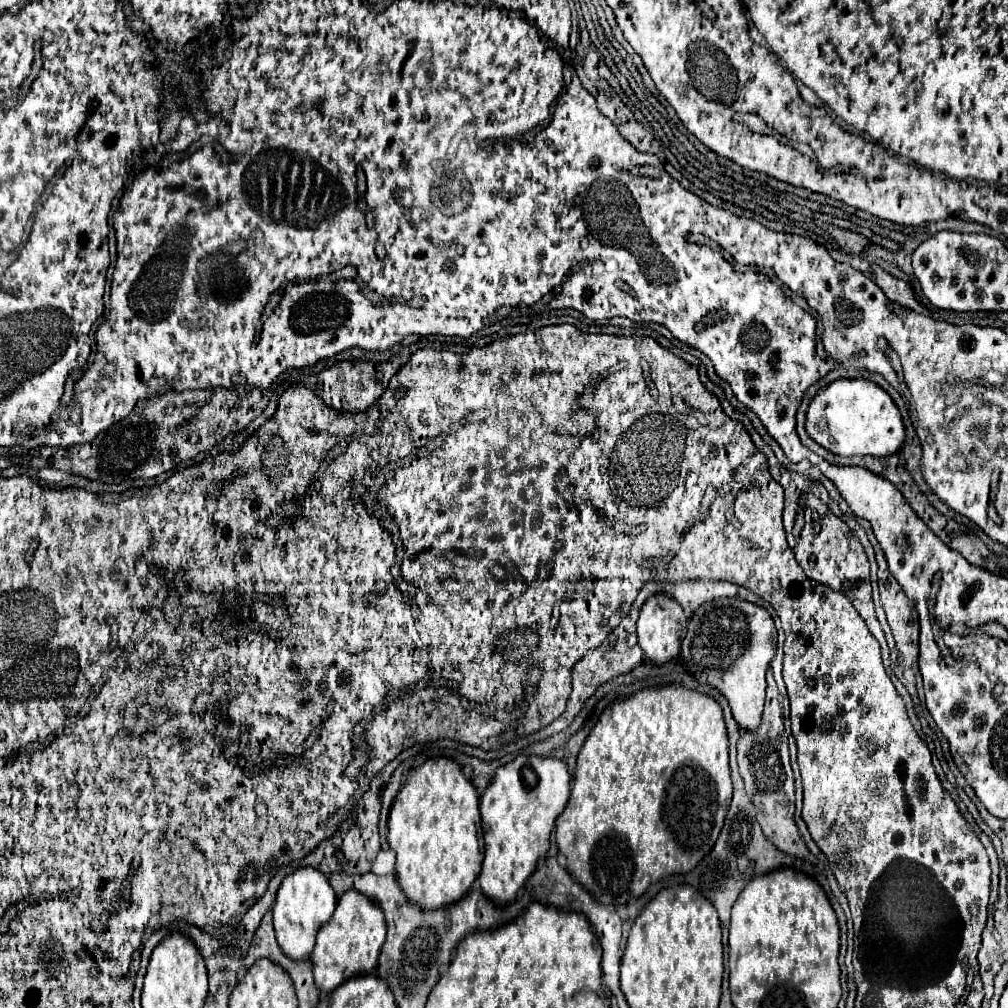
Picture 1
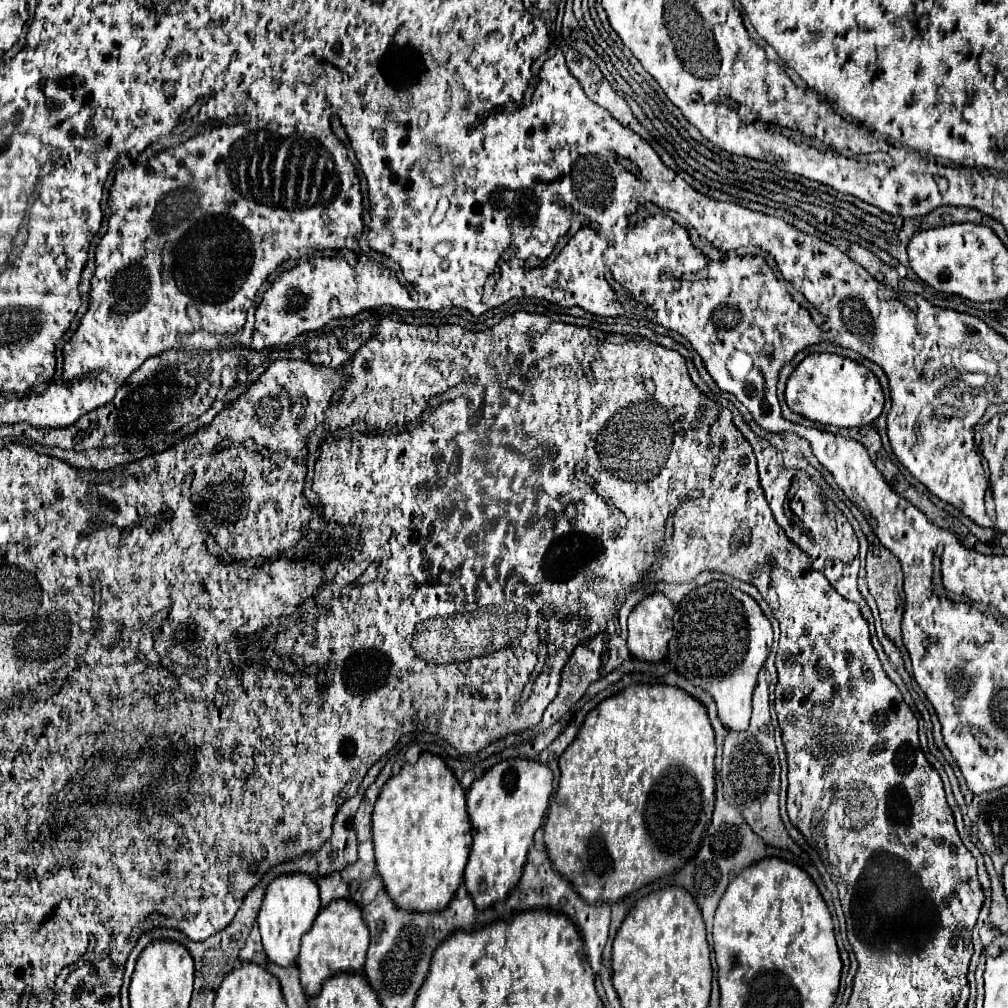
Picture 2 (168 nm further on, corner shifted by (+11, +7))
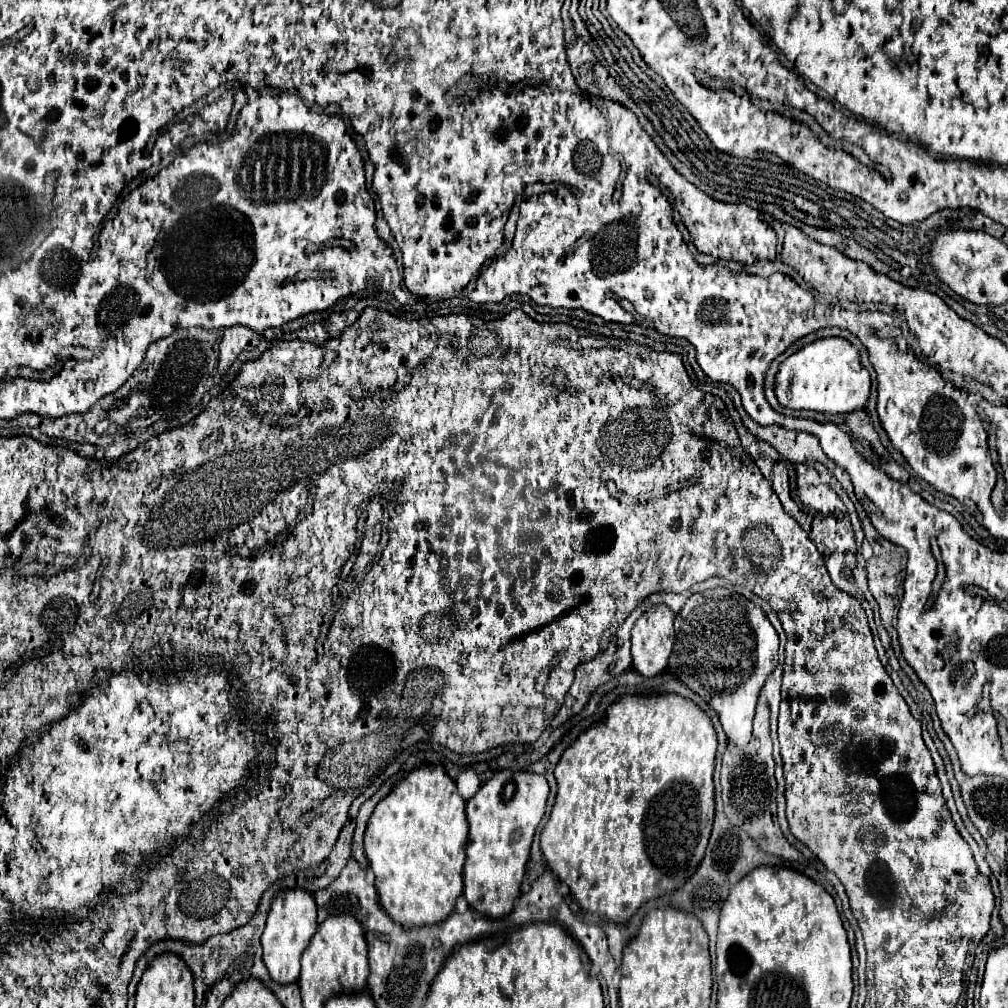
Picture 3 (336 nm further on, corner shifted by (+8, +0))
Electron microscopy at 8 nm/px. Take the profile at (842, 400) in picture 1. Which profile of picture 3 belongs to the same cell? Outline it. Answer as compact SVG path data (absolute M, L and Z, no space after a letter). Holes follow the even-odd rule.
M823 338L823 340L815 340L813 344L801 348L799 352L789 356L779 366L779 372L775 378L775 394L777 394L779 404L791 410L813 410L821 414L847 416L855 410L867 408L869 394L871 394L871 380L869 380L869 372L859 364L859 354L855 346L851 346L843 338Z

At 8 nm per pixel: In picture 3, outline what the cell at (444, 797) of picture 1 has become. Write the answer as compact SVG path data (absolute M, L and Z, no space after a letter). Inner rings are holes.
M427 764L401 780L401 784L377 804L365 830L365 856L375 872L375 886L385 912L405 928L431 926L447 918L463 892L467 840L469 824L465 818L465 800L459 796L455 782L447 776L443 766Z

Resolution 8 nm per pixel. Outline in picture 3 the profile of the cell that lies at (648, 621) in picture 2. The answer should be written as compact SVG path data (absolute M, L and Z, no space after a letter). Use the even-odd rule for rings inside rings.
M655 604L635 622L631 632L633 668L651 678L665 670L673 648L675 614L665 604Z

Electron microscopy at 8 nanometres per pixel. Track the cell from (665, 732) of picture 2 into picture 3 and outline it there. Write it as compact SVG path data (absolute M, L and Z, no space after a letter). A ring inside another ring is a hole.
M659 694L659 696L623 696L619 702L607 708L605 720L597 722L589 730L585 730L561 756L555 778L557 778L557 798L551 810L551 818L541 832L541 852L549 864L549 870L557 874L561 882L565 882L577 902L589 910L613 920L617 924L625 924L635 910L647 900L661 896L665 892L673 892L681 888L689 876L699 866L703 852L709 840L709 816L715 808L715 790L713 790L713 768L715 768L715 750L717 750L717 734L711 718L691 700L679 694Z

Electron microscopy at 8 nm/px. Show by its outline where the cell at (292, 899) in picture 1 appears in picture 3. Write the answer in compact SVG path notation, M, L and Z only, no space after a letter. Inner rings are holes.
M301 888L283 890L271 900L267 926L261 936L261 946L263 946L263 962L267 964L267 970L273 980L279 980L279 984L297 982L301 972L301 952L307 948L315 930L317 930L317 904L309 892Z

